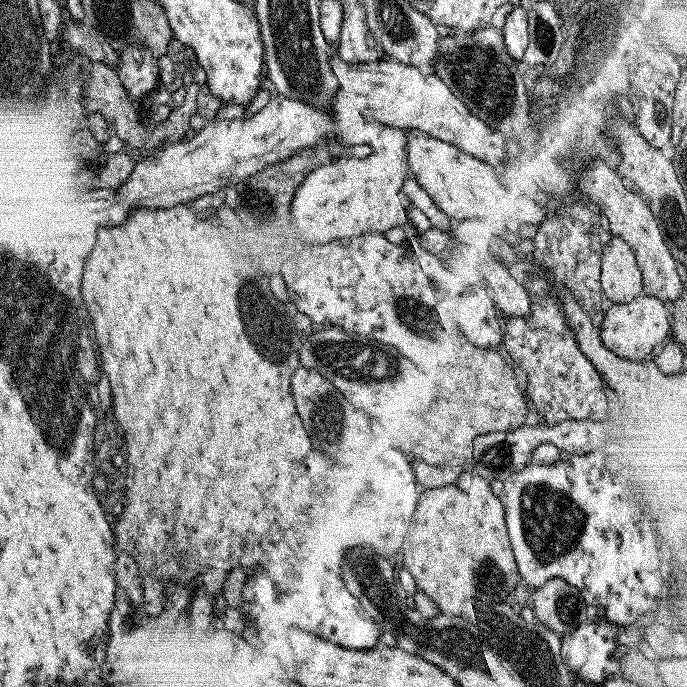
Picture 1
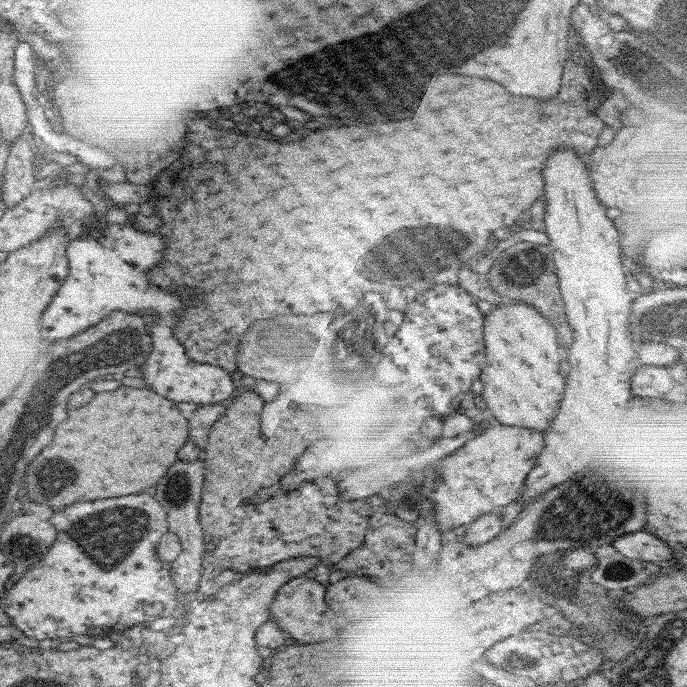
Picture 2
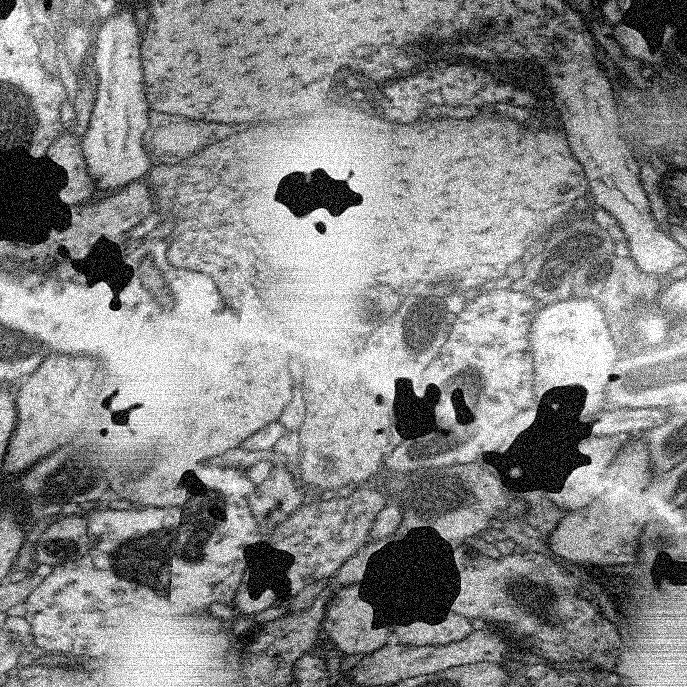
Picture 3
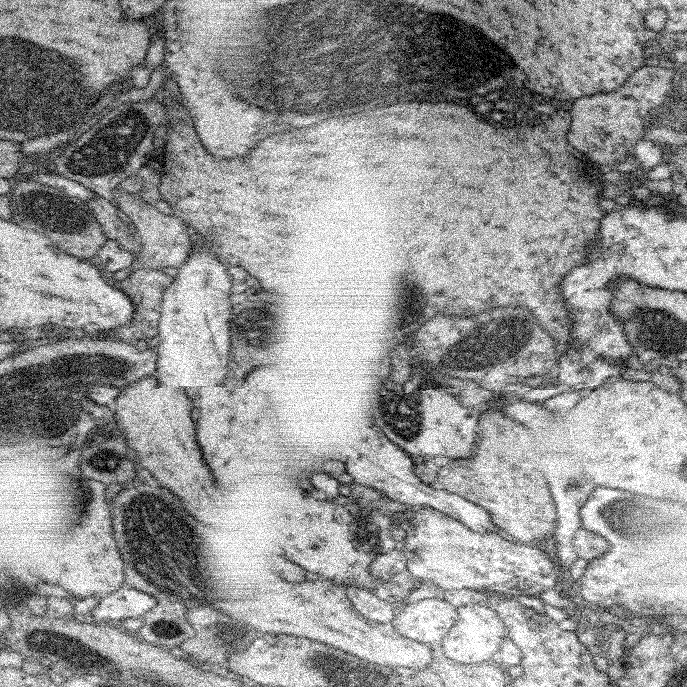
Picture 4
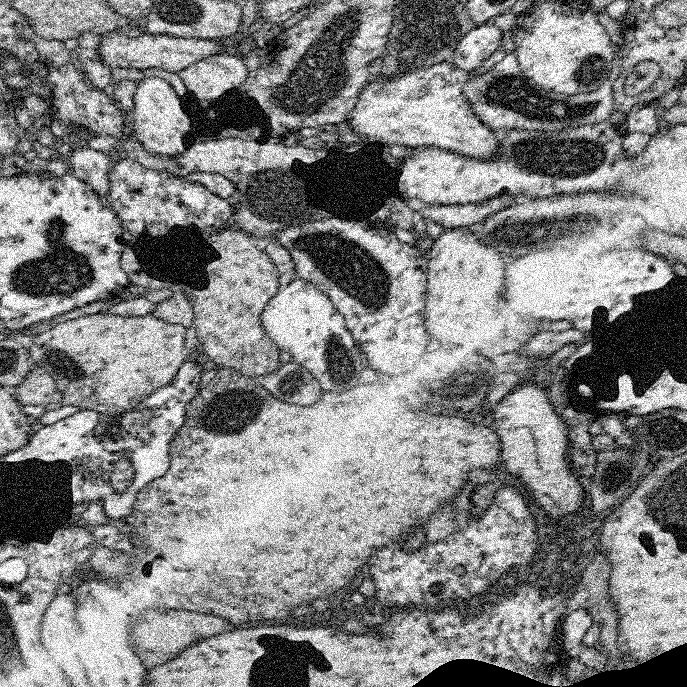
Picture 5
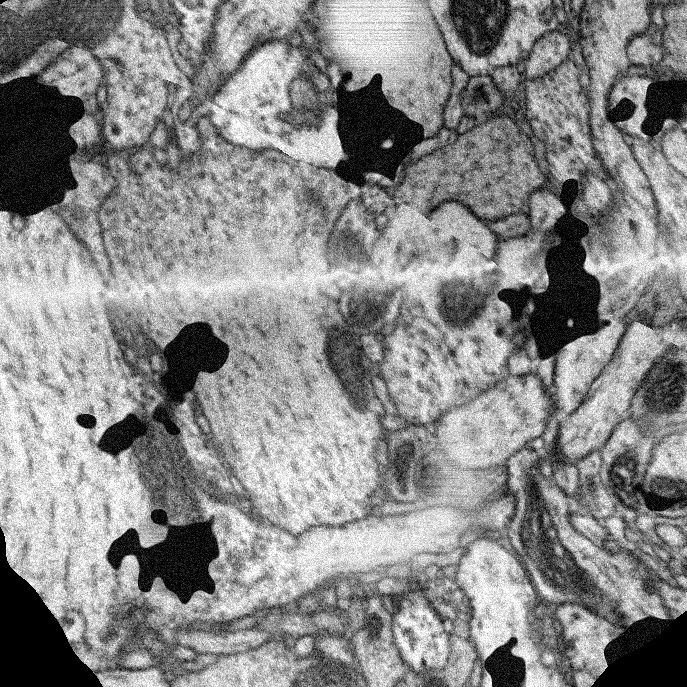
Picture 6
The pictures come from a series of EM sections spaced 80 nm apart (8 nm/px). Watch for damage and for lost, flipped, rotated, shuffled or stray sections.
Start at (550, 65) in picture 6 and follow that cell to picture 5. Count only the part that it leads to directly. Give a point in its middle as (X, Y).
(92, 165)

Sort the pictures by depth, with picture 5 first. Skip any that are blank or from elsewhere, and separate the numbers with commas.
5, 3, 6, 1, 2, 4

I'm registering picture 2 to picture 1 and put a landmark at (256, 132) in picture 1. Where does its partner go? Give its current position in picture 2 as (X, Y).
(598, 270)

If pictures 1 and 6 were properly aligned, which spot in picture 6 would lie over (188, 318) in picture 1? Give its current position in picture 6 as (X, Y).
(298, 418)

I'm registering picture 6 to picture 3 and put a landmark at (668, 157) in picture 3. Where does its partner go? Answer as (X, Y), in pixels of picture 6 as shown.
(374, 596)

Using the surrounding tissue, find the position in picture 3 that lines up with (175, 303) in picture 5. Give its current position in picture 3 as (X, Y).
(293, 429)

